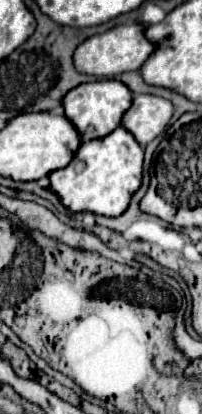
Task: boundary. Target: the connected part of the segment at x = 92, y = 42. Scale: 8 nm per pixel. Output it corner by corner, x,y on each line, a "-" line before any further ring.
123,24
123,26
111,28
103,34
87,38
75,52
77,70
91,74
91,76
103,76
103,78
111,78
111,76
117,76
117,74
129,72
129,70
139,70
143,66
143,62
157,48
155,42
151,42
145,36
145,30
147,30
145,24

